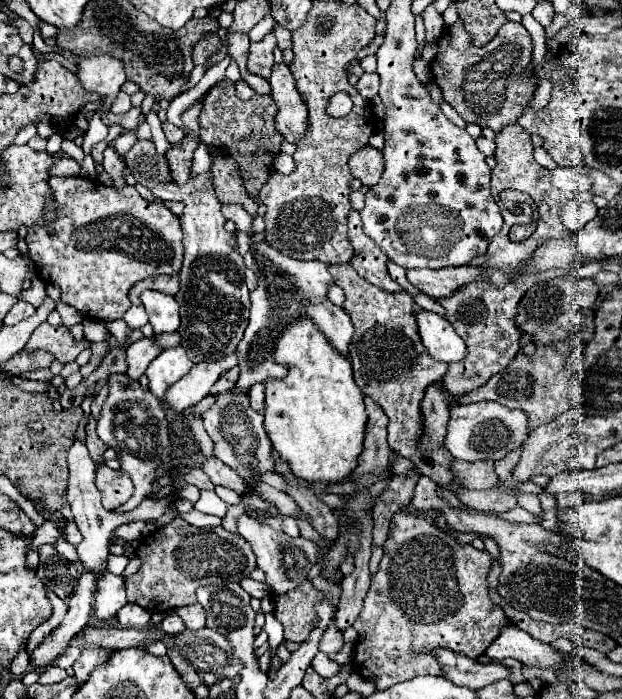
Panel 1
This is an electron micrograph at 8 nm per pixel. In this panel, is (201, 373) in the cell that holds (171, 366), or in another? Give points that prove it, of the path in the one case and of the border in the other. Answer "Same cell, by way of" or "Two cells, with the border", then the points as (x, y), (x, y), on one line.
Two cells, with the border (172, 410), (167, 405), (165, 399), (166, 392), (172, 384), (175, 384), (182, 376), (185, 376), (194, 364)

